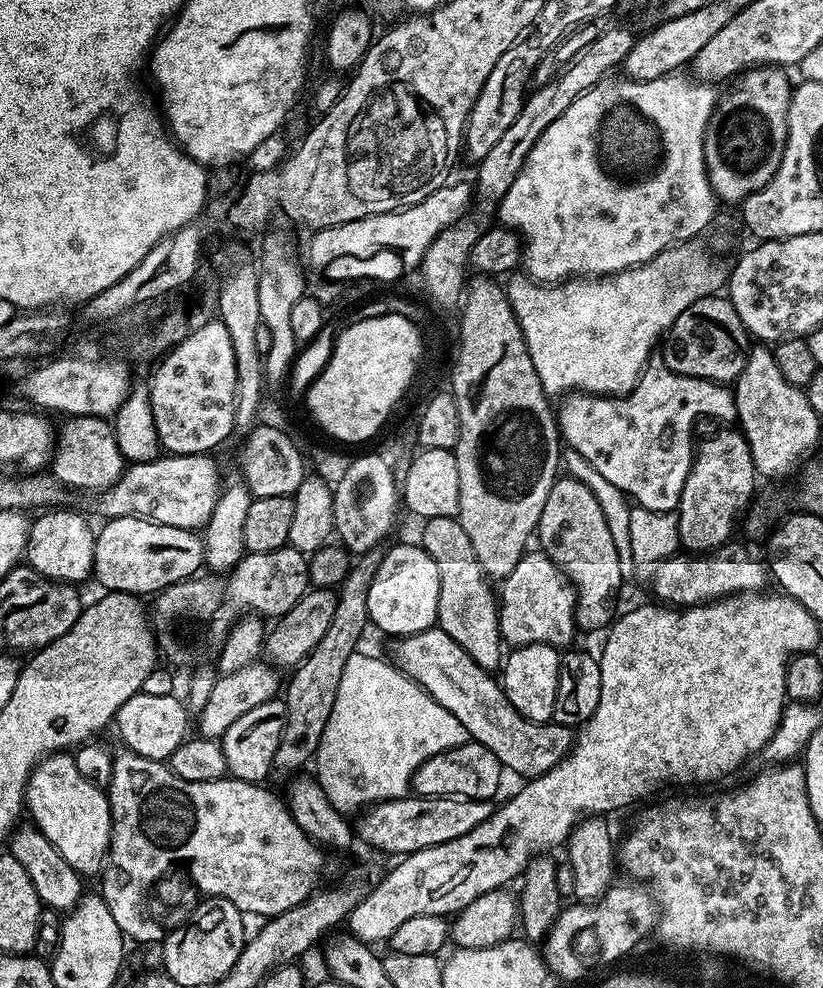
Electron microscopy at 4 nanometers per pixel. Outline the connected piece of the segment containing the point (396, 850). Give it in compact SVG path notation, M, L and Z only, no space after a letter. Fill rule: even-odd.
M409 794L398 800L381 800L361 811L355 817L357 820L354 820L354 832L370 847L377 848L380 852L393 852L393 857L403 858L410 852L426 850L442 842L454 842L454 838L470 834L470 830L474 830L474 826L482 826L482 822L486 822L493 811L492 800Z

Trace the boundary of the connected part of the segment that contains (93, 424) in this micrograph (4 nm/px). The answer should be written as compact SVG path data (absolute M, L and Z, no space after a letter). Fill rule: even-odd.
M69 416L58 428L51 475L69 490L92 492L109 488L123 474L126 461L116 441L116 429L102 416Z

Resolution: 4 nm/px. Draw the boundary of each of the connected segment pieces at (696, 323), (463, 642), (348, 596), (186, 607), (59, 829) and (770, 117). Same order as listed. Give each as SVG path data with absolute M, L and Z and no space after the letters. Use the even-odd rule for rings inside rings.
M713 294L703 296L694 301L674 322L668 327L666 335L662 340L664 353L662 359L670 370L674 370L683 376L690 378L702 378L713 380L716 384L731 385L742 374L742 366L749 354L750 337L742 326L742 318L738 318L738 310L734 310L731 300L724 294Z
M443 516L423 521L424 529L420 532L418 543L421 548L434 558L434 566L438 566L438 610L436 624L474 658L478 666L496 670L502 664L502 637L500 634L500 614L498 596L491 588L489 577L484 575L478 562L478 554L474 554L474 545L466 530L462 530L456 516Z
M372 548L370 549L369 552L363 553L359 557L360 560L351 565L349 567L348 573L346 574L346 578L342 583L340 583L339 589L338 589L338 595L336 598L336 609L334 610L334 618L330 622L330 626L326 630L326 634L322 634L322 642L318 642L318 646L314 646L314 650L308 655L308 657L305 658L305 660L301 660L299 664L295 665L294 671L291 673L293 674L292 677L289 678L287 677L286 680L286 691L283 693L282 699L284 701L284 705L288 708L286 710L286 726L282 730L282 738L278 742L278 750L274 754L274 762L272 763L273 769L278 773L280 772L288 772L287 774L296 774L301 771L300 768L303 766L304 763L311 761L313 757L315 757L316 751L318 750L318 746L322 742L322 734L326 730L326 722L330 722L330 714L334 710L334 698L338 698L338 682L342 682L342 669L345 668L346 666L346 658L350 658L350 654L352 652L357 651L358 645L356 644L360 640L360 635L363 634L364 632L364 627L369 627L370 621L368 618L368 595L370 594L370 582L374 578L374 574L378 574L378 566L382 562L382 558L384 557L384 552L381 551L380 548Z
M291 546L269 552L248 552L227 573L224 588L215 575L204 575L163 588L155 593L152 608L150 604L150 623L156 647L163 659L165 656L173 660L180 668L187 664L199 665L200 656L208 656L211 652L213 655L222 647L238 614L256 613L264 618L285 616L310 588L308 556Z
M67 751L54 752L36 765L28 779L26 812L32 815L29 816L31 823L46 834L54 850L58 850L58 854L62 854L62 858L66 858L81 877L89 878L101 871L112 833L108 797L105 789L82 778L75 755Z
M759 65L747 69L735 79L732 87L717 101L715 110L708 120L704 133L704 162L708 170L708 180L719 201L743 203L751 193L761 189L777 172L788 137L789 98L792 81L779 65Z

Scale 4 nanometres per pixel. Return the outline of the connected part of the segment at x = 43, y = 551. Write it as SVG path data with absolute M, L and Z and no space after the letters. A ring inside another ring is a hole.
M44 510L40 517L31 521L28 530L28 546L26 549L27 567L33 568L48 580L61 580L63 584L79 585L79 580L84 580L93 575L92 563L94 562L94 546L96 545L96 532L76 512L68 510Z

